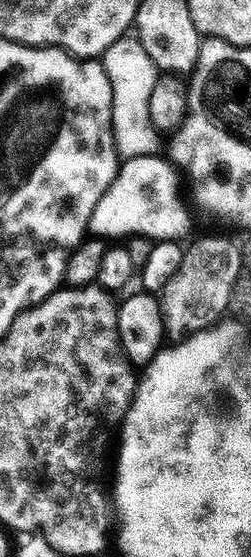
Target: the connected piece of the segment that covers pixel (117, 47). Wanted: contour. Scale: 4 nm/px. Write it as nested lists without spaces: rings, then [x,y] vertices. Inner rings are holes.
[[[124,37],[113,41],[109,49],[101,56],[105,73],[109,77],[109,85],[113,93],[111,102],[111,128],[115,138],[115,148],[123,159],[132,159],[142,155],[156,154],[160,149],[160,132],[155,130],[149,115],[149,96],[153,93],[153,85],[157,78],[154,61],[145,53],[138,37]]]

